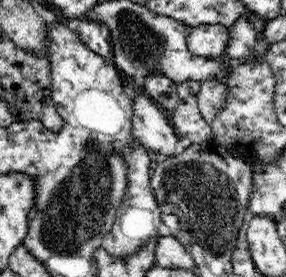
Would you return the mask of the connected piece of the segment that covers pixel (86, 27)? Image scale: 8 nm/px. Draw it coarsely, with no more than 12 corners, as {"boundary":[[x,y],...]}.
{"boundary":[[88,17],[76,31],[90,51],[113,67],[109,27]]}

